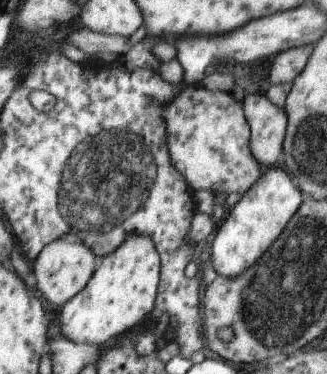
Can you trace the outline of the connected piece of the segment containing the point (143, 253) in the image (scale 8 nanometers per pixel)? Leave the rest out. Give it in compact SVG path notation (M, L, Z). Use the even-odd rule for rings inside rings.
M132 234L116 252L101 257L100 270L84 294L76 294L60 312L60 330L77 343L106 348L112 341L140 326L155 308L161 275L161 258L148 235Z

